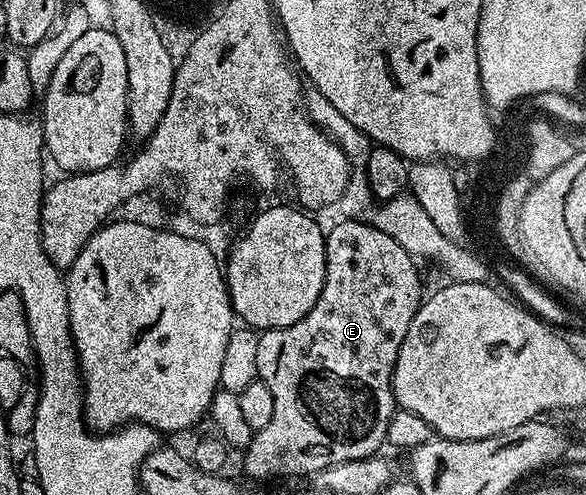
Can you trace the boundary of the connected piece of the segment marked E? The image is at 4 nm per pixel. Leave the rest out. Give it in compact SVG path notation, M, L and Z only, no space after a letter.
M339 218L339 223L334 228L325 232L326 236L326 284L320 293L318 303L312 307L296 325L287 327L271 327L263 330L259 334L259 344L256 350L257 378L272 389L272 397L276 404L276 413L272 413L272 421L264 425L264 429L253 432L249 442L254 446L254 463L262 467L262 459L266 463L274 463L274 471L292 471L296 477L310 475L317 476L319 471L328 469L332 465L340 465L344 461L360 461L379 454L378 451L386 443L388 427L396 410L396 400L394 397L394 366L398 360L400 349L404 345L404 339L408 337L408 329L414 320L414 314L424 302L422 295L422 279L418 276L418 267L415 256L397 244L388 234L382 233L380 229L374 228L372 224L362 222L359 219Z

